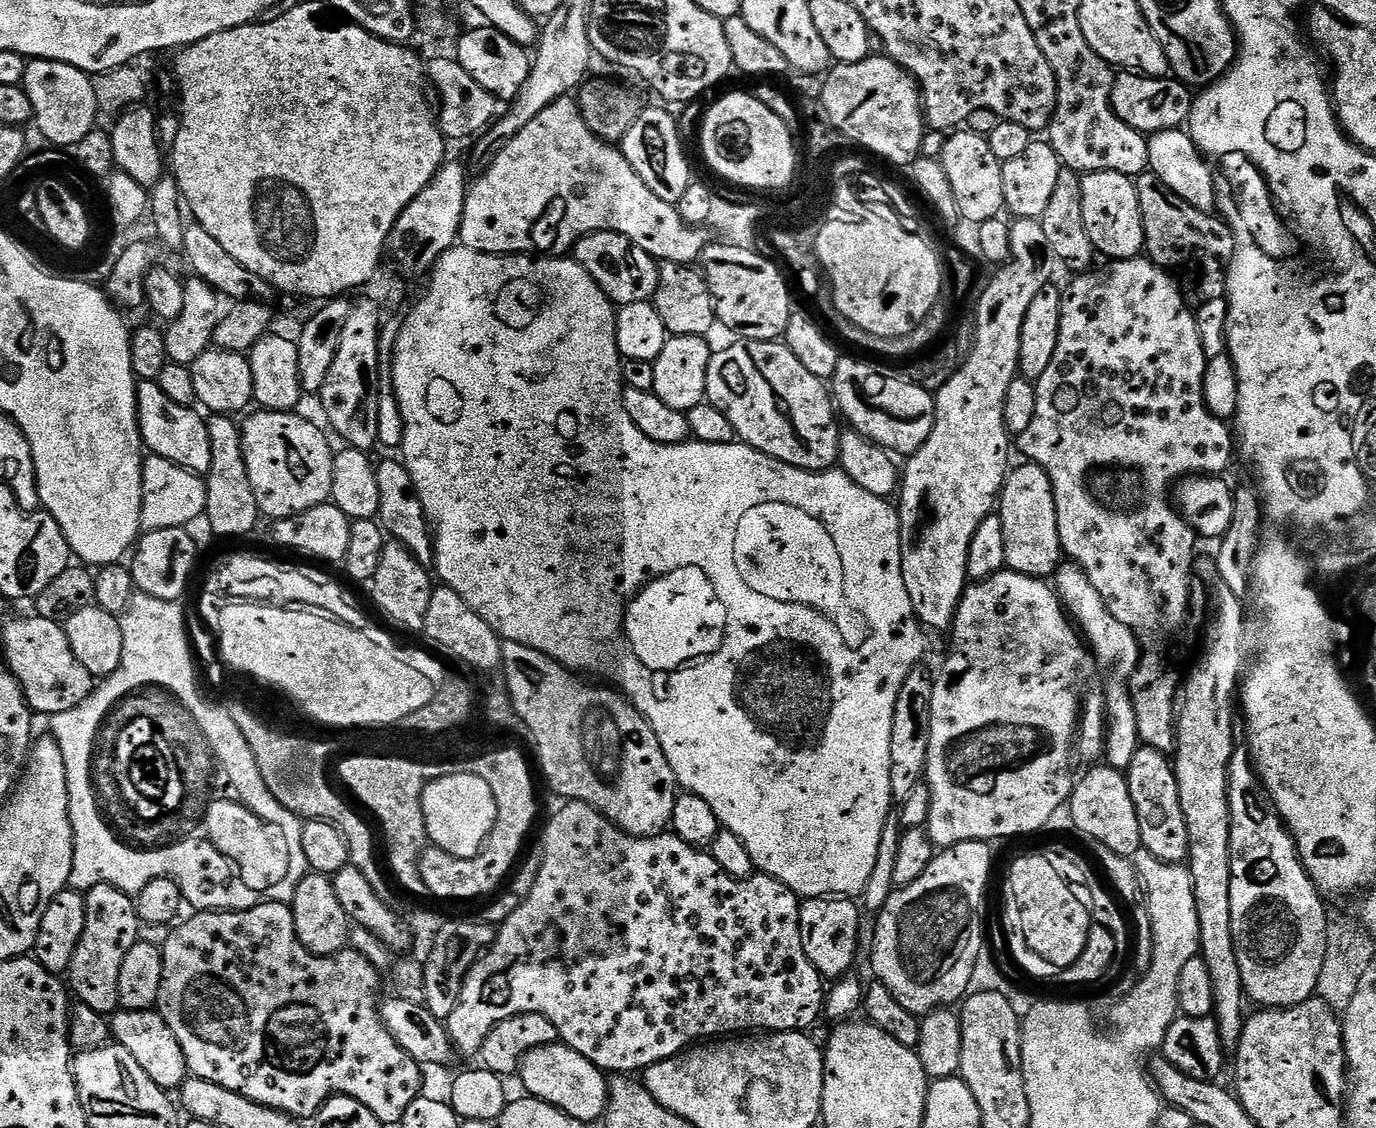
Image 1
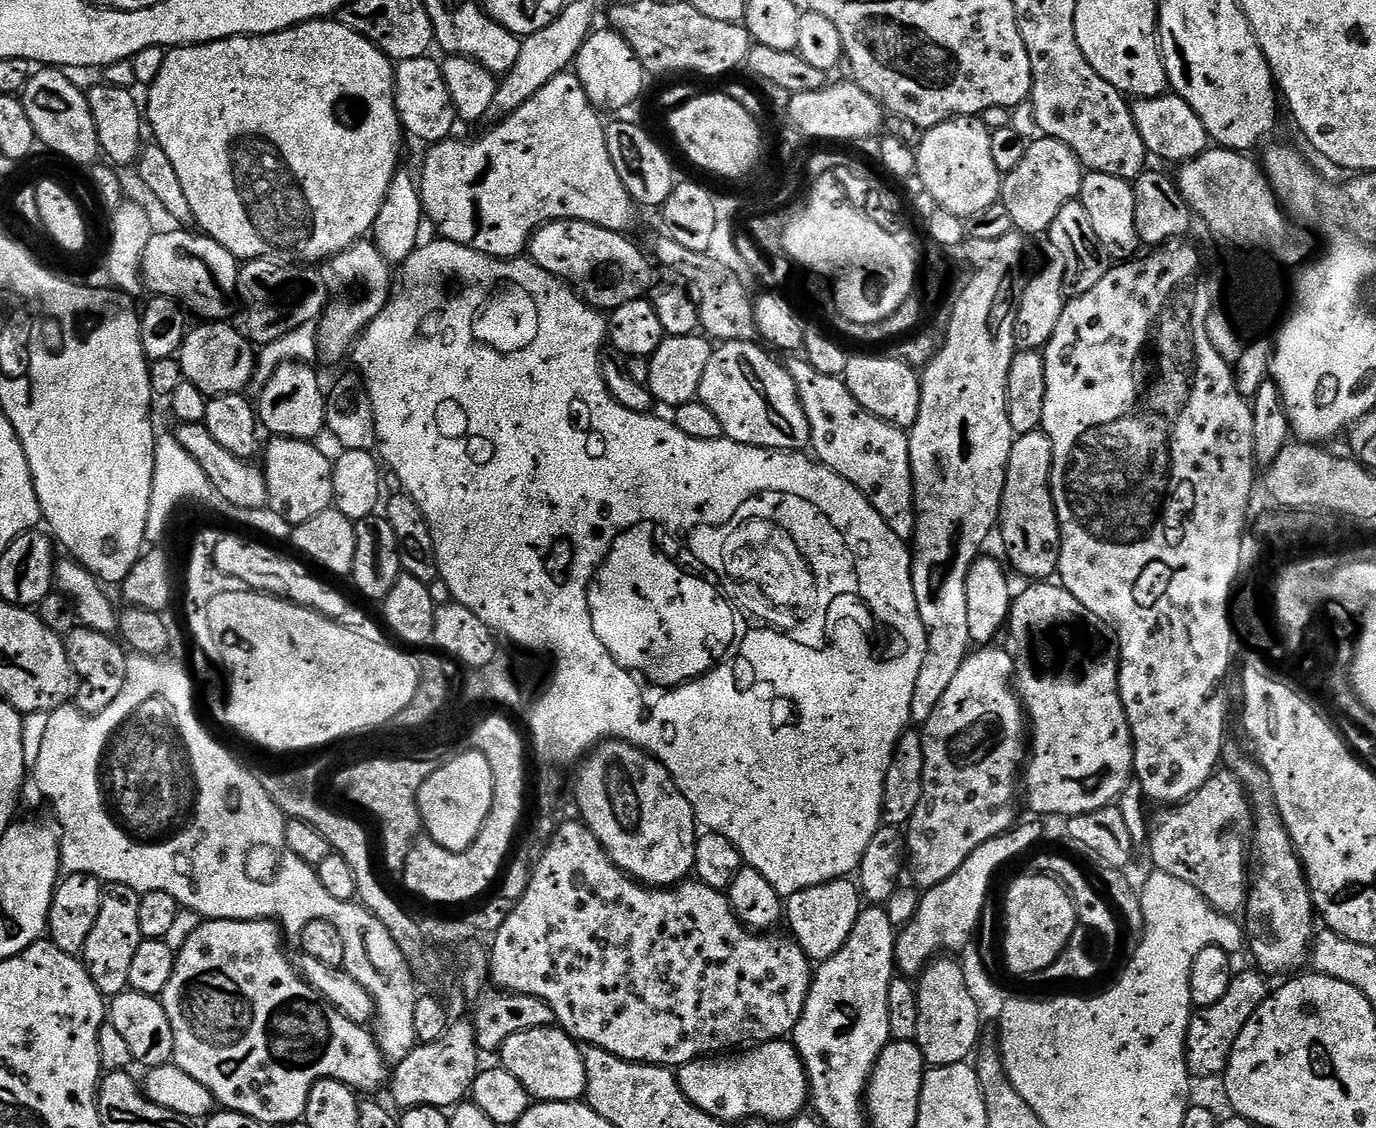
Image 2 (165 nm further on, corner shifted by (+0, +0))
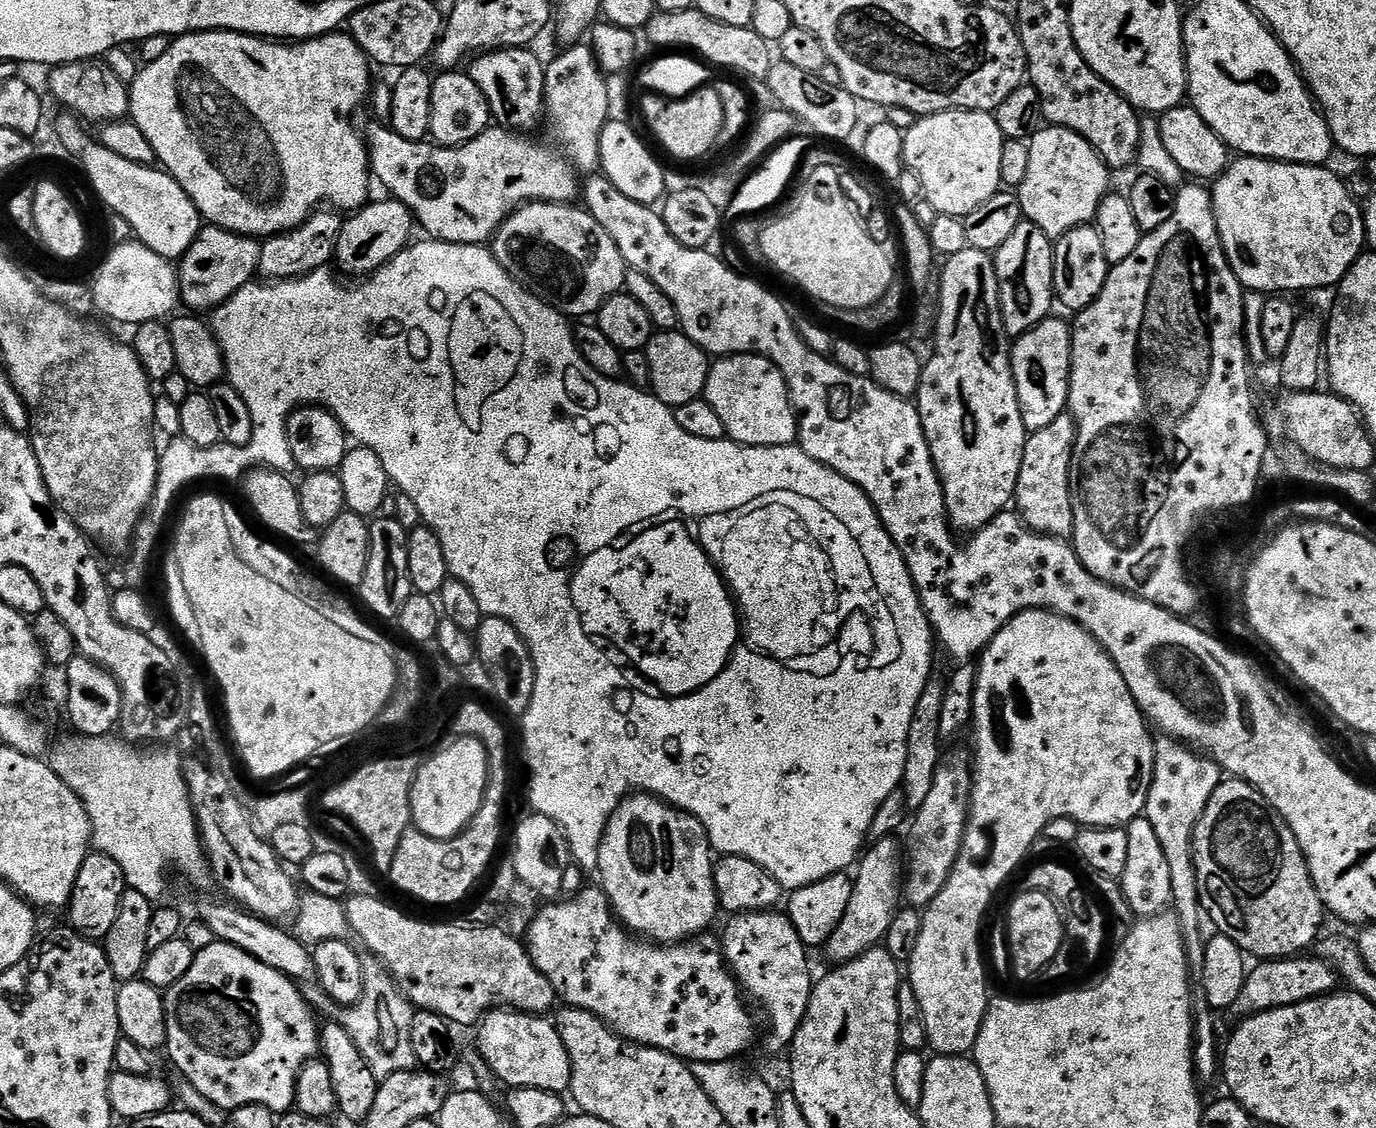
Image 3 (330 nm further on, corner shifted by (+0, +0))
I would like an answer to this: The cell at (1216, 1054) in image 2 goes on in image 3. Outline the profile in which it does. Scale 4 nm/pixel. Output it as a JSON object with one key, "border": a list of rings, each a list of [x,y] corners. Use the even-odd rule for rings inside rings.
{"border":[[[1300,954],[1295,958],[1281,958],[1278,960],[1265,960],[1263,962],[1257,963],[1257,968],[1247,973],[1244,978],[1244,985],[1242,986],[1242,994],[1238,994],[1238,998],[1233,1002],[1232,1007],[1230,1009],[1231,1015],[1236,1015],[1236,1018],[1243,1018],[1245,1016],[1255,1016],[1258,1012],[1265,1012],[1266,1010],[1270,1010],[1271,1008],[1281,1008],[1282,1006],[1290,1006],[1291,1004],[1297,1004],[1298,1002],[1302,1002],[1303,1000],[1312,1000],[1316,996],[1327,996],[1329,992],[1335,992],[1338,988],[1338,973],[1335,968],[1332,967],[1331,964],[1328,963],[1327,960],[1321,960],[1317,958],[1315,955],[1308,956],[1312,954]]]}

